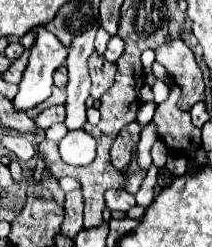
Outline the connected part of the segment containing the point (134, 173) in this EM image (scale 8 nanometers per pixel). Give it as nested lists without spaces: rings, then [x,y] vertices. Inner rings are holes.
[[[135,147],[133,159],[131,159],[131,165],[127,165],[127,169],[121,169],[121,173],[123,173],[123,177],[125,177],[125,191],[129,191],[129,193],[135,195],[135,193],[139,191],[143,179],[145,179],[145,173],[147,173],[147,171],[141,169],[139,163],[137,163],[137,147]]]

